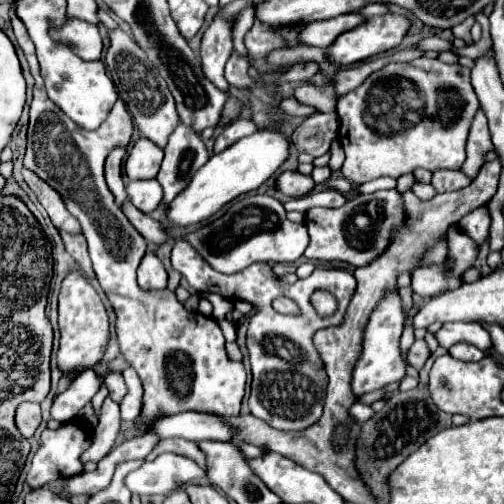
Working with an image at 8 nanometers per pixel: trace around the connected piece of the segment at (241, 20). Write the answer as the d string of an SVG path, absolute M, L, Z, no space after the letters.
M250 6L242 10L242 12L234 20L233 26L233 45L236 48L236 52L240 56L244 56L244 60L250 64L250 56L248 56L248 50L244 46L244 37L246 33L254 24L254 7Z

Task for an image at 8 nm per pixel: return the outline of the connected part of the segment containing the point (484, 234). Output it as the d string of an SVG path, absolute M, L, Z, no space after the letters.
M476 208L472 212L468 212L466 216L462 216L458 220L458 226L462 228L462 232L466 236L470 236L476 246L480 248L484 244L484 240L488 238L488 228L490 228L490 214L486 208Z

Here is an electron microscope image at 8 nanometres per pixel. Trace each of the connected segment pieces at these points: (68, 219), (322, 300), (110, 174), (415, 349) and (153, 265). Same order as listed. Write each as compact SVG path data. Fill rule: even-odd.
M22 170L22 176L26 180L26 184L32 188L32 192L38 196L38 200L42 202L42 206L46 208L52 224L62 230L62 232L68 232L68 234L82 234L82 226L80 222L68 212L62 196L52 188L48 186L42 178L38 178L36 174L32 174L32 170Z
M328 292L314 294L312 296L312 304L318 310L318 314L324 314L324 316L334 314L334 310L336 310L336 300L332 300L332 296Z
M116 146L108 154L108 158L106 158L106 170L104 170L108 188L114 194L116 204L122 204L124 198L126 198L126 190L124 190L124 182L122 182L122 158L124 158L124 154L126 154L126 148L124 146Z
M416 340L412 344L412 348L408 350L408 360L416 370L422 370L422 366L426 364L426 360L430 358L430 348L424 340Z
M148 250L138 266L138 286L146 292L152 292L152 290L164 290L166 282L168 282L168 274L162 262L154 252Z

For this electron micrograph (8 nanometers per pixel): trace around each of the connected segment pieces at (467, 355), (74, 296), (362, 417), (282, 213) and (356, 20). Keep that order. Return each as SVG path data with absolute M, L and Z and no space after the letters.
M464 342L452 346L448 352L450 352L452 358L462 360L462 362L480 362L484 358L484 352L482 350L476 350L476 346L464 344Z
M70 272L62 282L62 290L58 298L58 324L60 324L60 334L62 334L60 350L58 350L58 366L64 374L68 372L76 374L84 368L94 366L102 358L104 346L108 344L108 338L110 338L108 314L96 290L78 272Z
M354 402L352 408L350 408L350 416L356 418L356 422L366 422L370 416L372 416L372 408L368 404L360 404L360 402Z
M256 194L232 202L222 218L188 234L186 240L200 250L214 270L234 274L252 262L296 262L304 254L310 236L304 224L296 224L286 218L286 210L276 198Z
M344 14L344 16L330 18L330 20L306 24L298 34L298 44L316 46L316 48L326 50L342 32L356 28L360 22L362 22L362 18L358 14Z

